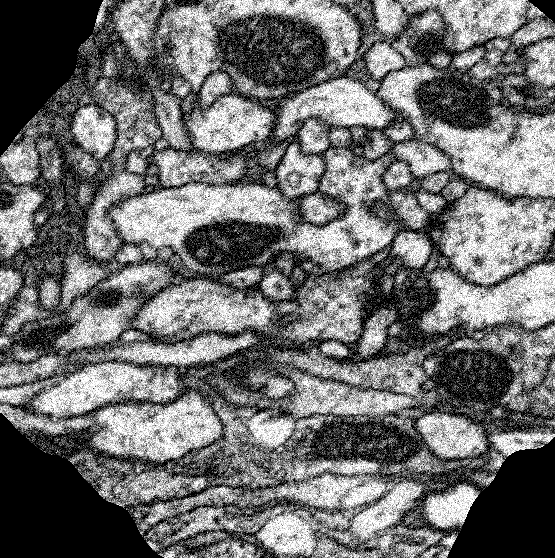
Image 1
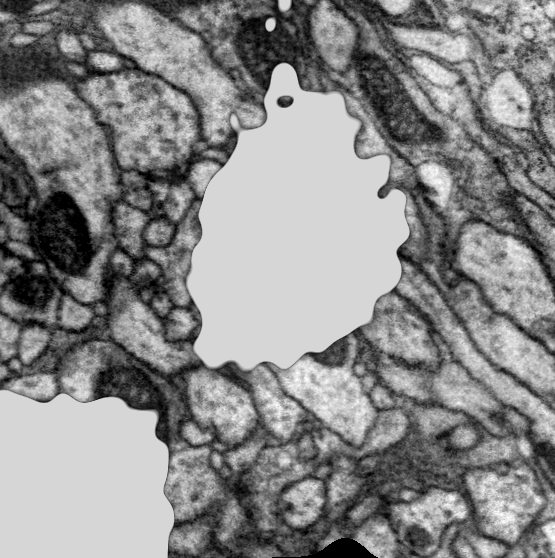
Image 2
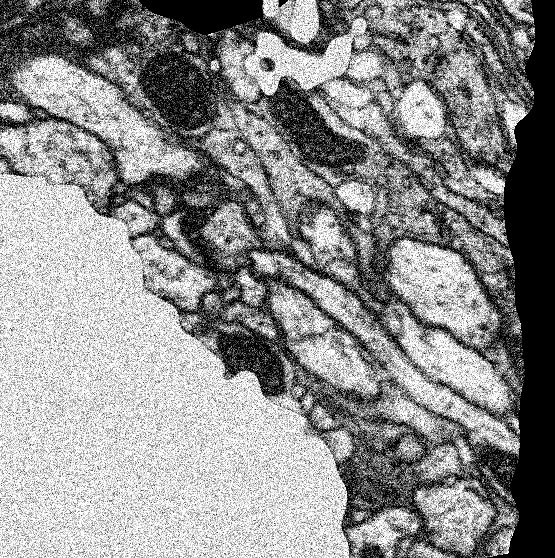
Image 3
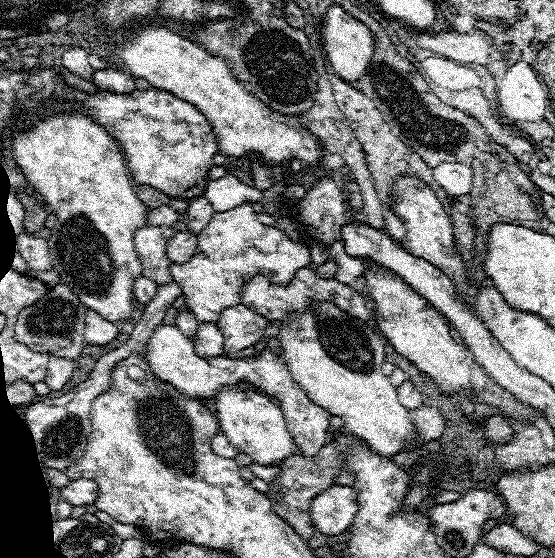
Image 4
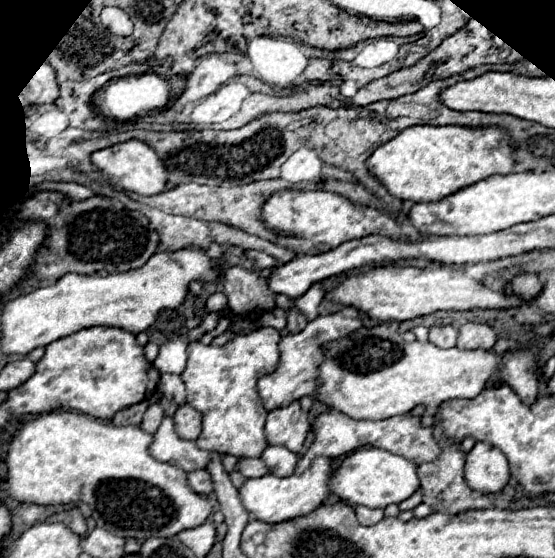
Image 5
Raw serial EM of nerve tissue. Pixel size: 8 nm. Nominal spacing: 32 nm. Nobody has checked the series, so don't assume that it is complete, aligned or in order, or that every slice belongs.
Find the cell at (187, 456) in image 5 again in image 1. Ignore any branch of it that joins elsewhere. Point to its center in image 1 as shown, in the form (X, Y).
(424, 159)

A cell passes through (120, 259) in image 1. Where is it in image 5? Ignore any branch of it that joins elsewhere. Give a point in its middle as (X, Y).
(445, 337)

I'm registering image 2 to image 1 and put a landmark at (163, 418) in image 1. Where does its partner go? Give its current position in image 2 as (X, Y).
(492, 274)

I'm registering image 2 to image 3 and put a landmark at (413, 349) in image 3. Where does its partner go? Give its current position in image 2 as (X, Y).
(479, 334)

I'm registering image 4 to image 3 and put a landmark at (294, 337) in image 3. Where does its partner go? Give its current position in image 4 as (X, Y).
(386, 317)

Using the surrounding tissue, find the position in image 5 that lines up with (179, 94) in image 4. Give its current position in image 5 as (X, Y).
(66, 331)

